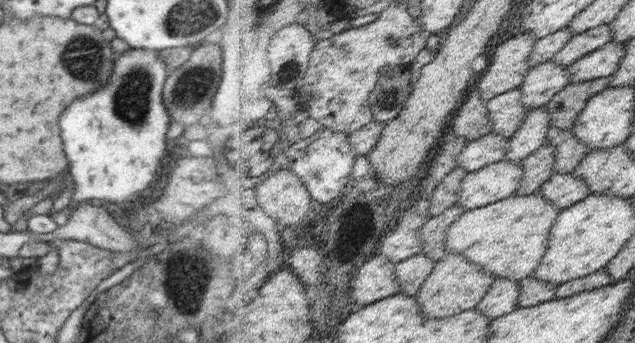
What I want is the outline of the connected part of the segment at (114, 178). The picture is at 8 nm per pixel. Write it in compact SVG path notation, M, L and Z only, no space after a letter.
M132 48L124 51L116 57L114 73L104 87L90 95L84 95L82 99L76 99L66 111L62 111L60 133L76 185L73 196L75 200L103 199L110 201L117 209L117 205L140 202L140 194L154 181L160 159L166 153L166 134L171 123L170 116L162 105L162 89L170 71L158 57L158 52Z

